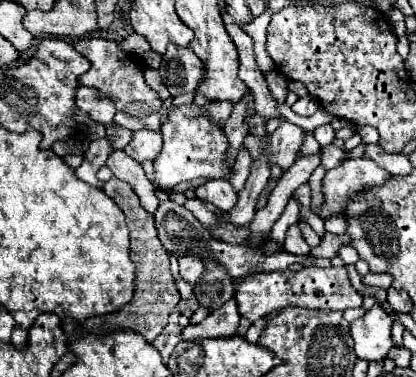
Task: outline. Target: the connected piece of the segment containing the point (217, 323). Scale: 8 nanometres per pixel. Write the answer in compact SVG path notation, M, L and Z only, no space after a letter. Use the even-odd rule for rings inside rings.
M231 297L223 307L211 311L201 323L189 323L181 329L181 339L205 339L205 337L231 337L237 333L239 325L237 301Z

